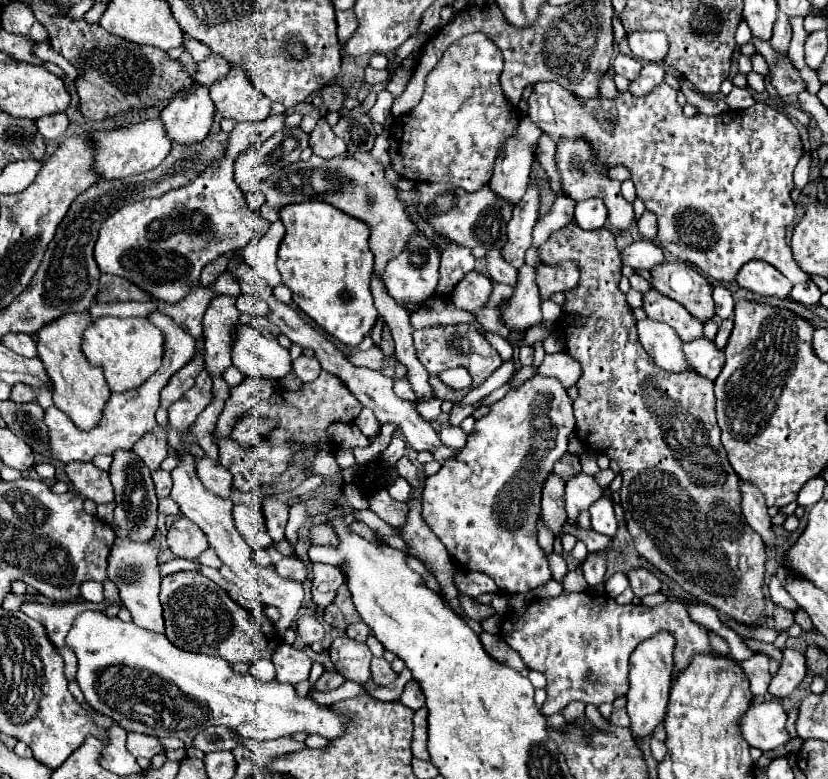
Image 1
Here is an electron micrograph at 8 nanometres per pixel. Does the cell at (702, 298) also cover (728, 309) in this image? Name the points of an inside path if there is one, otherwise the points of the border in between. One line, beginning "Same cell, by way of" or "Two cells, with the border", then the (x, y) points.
Two cells, with the border (713, 288), (712, 297), (715, 305), (716, 318)

